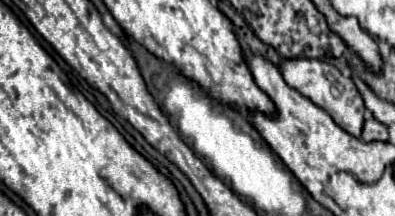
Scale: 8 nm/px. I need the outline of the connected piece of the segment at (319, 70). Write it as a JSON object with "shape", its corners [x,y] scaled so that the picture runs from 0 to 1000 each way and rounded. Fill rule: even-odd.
{"shape":[[[719,273],[714,282],[714,356],[754,431],[780,449],[805,495],[815,495],[846,551],[851,579],[861,579],[886,625],[911,634],[927,495],[922,495],[916,440],[906,431],[891,356],[861,338],[856,310],[846,310],[830,282],[810,282],[810,273]]]}

